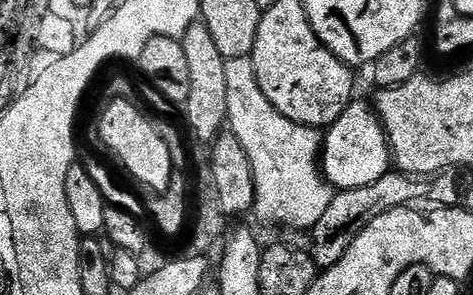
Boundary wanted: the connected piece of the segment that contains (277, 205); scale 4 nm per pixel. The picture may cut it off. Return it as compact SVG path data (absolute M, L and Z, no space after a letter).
M235 57L234 59L225 60L225 68L227 69L227 113L229 114L227 120L228 130L235 133L235 137L239 137L239 145L243 145L243 149L247 153L247 157L251 161L251 169L255 177L255 193L257 199L253 202L253 211L265 223L270 223L273 227L290 227L293 231L305 231L305 233L312 232L313 227L319 221L319 217L323 217L323 212L326 211L327 205L331 205L335 191L330 186L328 180L322 174L322 168L319 166L319 160L322 152L323 135L318 128L304 127L295 121L291 121L287 117L283 117L269 101L267 97L263 97L263 91L259 89L259 83L255 81L255 65L250 57Z

